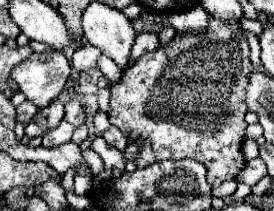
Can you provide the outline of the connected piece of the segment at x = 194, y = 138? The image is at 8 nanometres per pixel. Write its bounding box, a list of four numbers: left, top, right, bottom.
[110,16,250,186]

